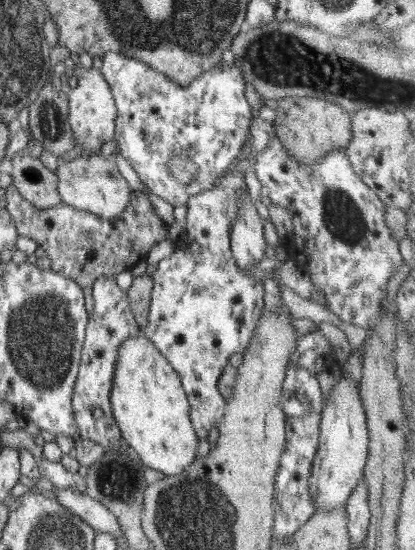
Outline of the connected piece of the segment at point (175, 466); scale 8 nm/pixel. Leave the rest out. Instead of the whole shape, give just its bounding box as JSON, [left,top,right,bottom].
[110,332,199,476]

